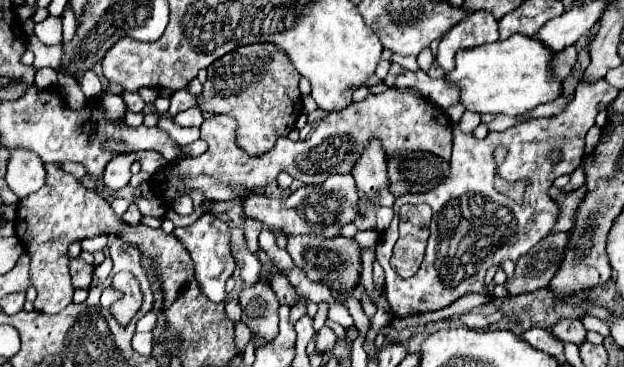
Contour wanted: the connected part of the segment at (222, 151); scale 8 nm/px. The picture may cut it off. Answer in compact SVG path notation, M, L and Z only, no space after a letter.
M385 90L383 94L353 102L341 112L329 112L319 122L317 130L303 142L279 138L275 148L259 158L249 158L245 150L239 150L239 144L235 142L235 120L231 116L211 114L201 124L201 140L207 142L207 152L163 166L151 176L151 188L165 204L173 204L181 196L191 196L193 190L201 190L207 200L233 200L241 188L259 190L273 182L279 172L289 172L303 184L321 184L337 172L351 172L367 148L367 142L373 138L381 142L387 158L391 158L391 154L401 154L403 150L425 150L445 160L451 158L453 132L447 114L441 114L441 108L425 102L425 98Z

